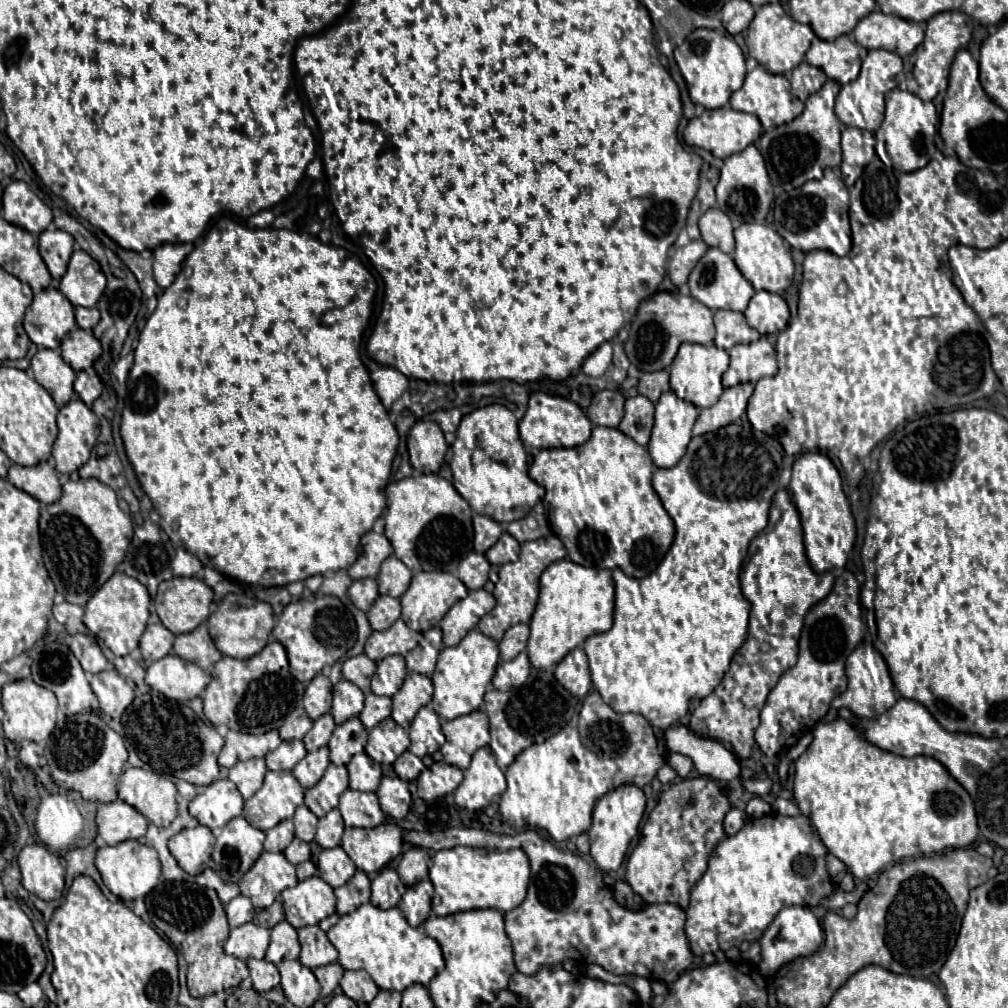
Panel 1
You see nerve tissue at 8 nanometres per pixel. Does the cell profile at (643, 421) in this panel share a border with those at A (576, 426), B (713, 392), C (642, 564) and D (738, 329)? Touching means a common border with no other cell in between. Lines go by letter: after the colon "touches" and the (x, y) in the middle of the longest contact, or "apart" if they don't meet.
A: apart
B: apart
C: touches (629, 437)
D: apart

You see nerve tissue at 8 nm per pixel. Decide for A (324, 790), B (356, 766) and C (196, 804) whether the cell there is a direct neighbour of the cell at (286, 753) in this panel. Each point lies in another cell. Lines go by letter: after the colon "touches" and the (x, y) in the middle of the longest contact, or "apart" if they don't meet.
A: apart
B: apart
C: apart

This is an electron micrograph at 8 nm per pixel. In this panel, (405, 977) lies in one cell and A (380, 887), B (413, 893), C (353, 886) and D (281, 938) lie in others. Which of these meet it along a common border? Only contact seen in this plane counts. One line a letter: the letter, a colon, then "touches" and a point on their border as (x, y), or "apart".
A: touches (382, 907)
B: touches (407, 919)
C: touches (355, 909)
D: apart

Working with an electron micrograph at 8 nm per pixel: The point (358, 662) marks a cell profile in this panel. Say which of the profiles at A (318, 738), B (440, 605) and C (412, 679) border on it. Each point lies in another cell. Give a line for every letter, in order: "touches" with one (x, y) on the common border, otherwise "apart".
A: apart
B: apart
C: apart

